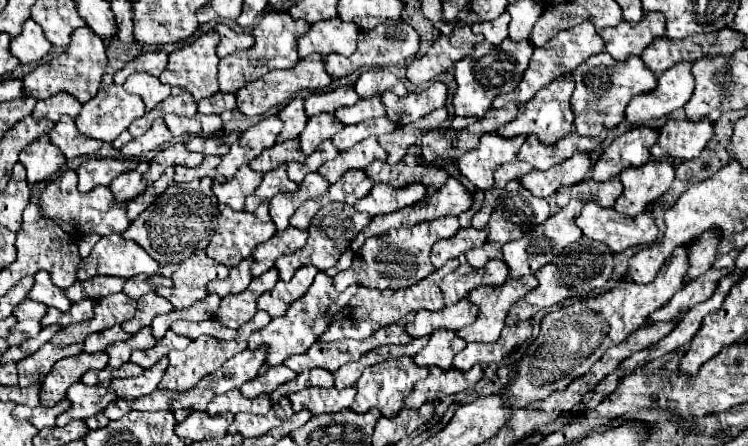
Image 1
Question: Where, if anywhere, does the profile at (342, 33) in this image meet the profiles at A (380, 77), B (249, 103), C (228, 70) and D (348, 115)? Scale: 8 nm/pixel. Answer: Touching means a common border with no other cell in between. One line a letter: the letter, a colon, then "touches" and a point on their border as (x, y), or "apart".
A: apart
B: touches (311, 54)
C: touches (299, 38)
D: apart

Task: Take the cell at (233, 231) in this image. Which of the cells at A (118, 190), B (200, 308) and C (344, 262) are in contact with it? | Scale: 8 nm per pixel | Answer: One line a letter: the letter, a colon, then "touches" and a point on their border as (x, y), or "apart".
A: apart
B: apart
C: apart

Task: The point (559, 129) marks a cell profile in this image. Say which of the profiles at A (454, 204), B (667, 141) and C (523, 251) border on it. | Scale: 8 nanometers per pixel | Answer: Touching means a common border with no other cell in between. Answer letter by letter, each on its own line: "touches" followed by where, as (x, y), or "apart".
A: apart
B: apart
C: apart

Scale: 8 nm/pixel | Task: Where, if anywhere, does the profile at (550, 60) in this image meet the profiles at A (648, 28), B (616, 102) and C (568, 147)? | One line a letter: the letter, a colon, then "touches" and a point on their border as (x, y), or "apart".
A: touches (602, 39)
B: touches (586, 58)
C: apart

